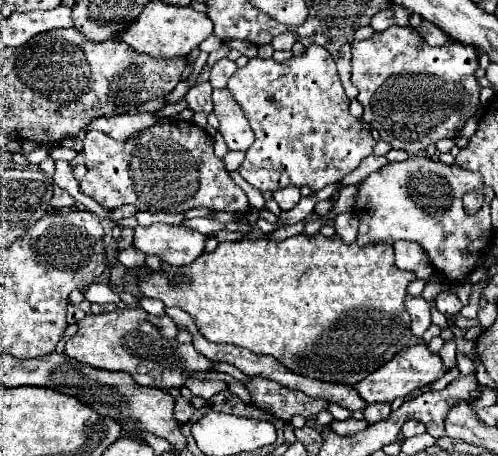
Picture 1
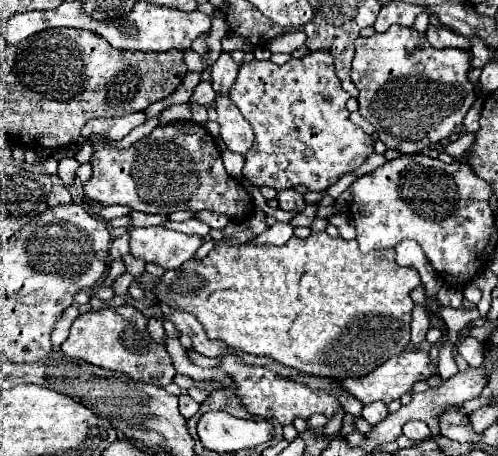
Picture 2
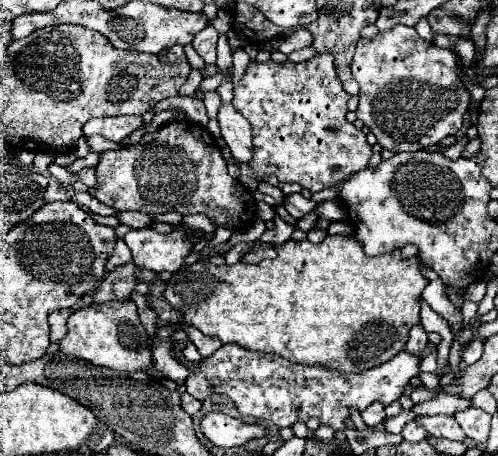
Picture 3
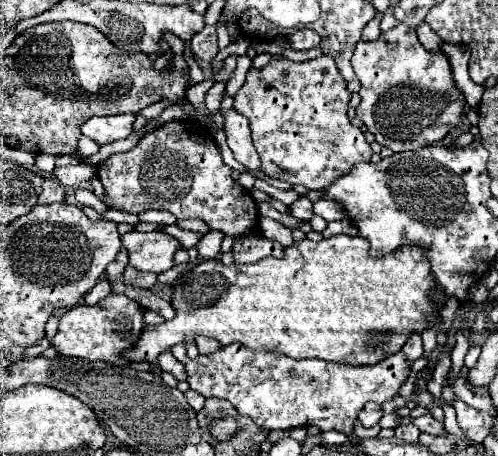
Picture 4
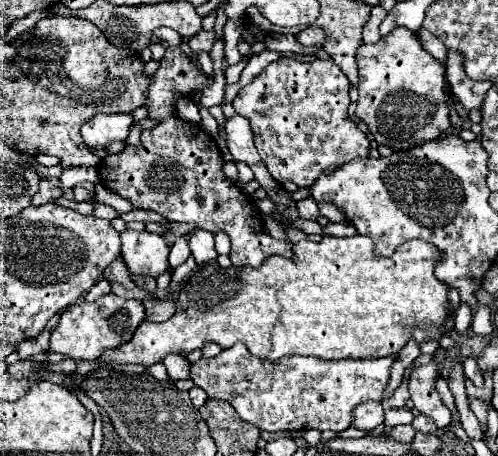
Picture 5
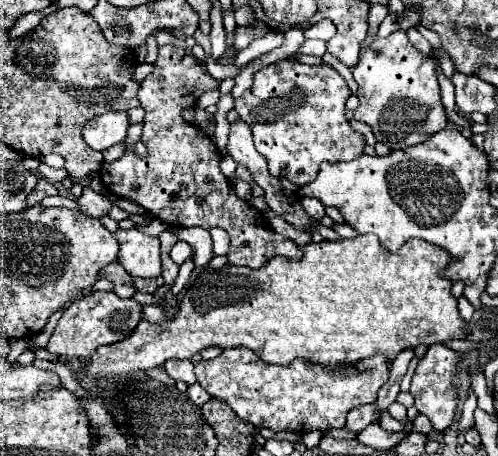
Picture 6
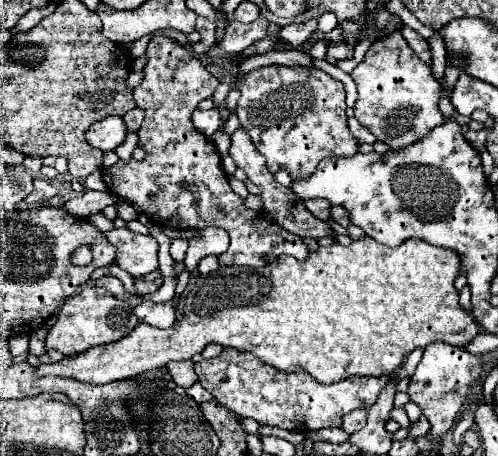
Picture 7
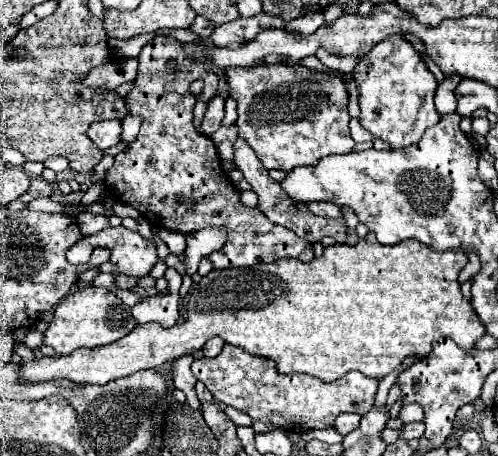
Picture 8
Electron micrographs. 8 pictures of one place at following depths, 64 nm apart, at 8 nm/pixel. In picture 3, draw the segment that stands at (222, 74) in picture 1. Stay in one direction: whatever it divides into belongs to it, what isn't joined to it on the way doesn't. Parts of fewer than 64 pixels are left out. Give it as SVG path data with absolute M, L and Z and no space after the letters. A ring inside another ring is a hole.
M224 34L218 38L218 58L216 58L216 66L218 66L220 72L232 70L232 52L228 48L228 40L226 40ZM232 76L228 78L228 80L224 80L218 88L216 88L216 92L220 94L220 98L222 103L229 104L233 100L233 89L234 89L234 82L232 82Z

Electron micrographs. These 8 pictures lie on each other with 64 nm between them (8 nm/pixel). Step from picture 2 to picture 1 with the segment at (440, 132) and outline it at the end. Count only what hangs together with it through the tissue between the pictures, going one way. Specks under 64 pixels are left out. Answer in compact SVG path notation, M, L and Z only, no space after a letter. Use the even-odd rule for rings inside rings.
M390 26L384 32L374 32L368 40L360 40L360 42L354 40L352 42L352 84L360 92L358 102L364 106L364 120L380 132L380 138L384 142L388 142L392 148L404 150L404 152L408 152L412 156L426 150L430 144L436 144L442 138L454 138L462 130L467 120L470 120L476 114L478 104L480 104L480 84L476 80L476 70L478 70L478 54L476 54L476 50L472 46L464 46L464 44L458 44L458 42L452 42L452 44L448 42L444 46L428 46L412 26L406 26L406 28Z

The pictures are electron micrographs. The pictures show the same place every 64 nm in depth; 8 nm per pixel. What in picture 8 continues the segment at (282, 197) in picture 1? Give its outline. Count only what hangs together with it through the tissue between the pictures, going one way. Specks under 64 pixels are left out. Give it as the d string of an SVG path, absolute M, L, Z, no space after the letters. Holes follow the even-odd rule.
M308 202L308 208L312 214L322 218L340 218L340 206L328 204L328 202Z

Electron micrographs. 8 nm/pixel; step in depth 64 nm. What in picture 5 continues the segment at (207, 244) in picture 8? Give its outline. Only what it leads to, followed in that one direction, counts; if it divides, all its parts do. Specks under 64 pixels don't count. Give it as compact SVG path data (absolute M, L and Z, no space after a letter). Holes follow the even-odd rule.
M224 232L215 234L215 249L218 255L228 255L230 252L230 238Z

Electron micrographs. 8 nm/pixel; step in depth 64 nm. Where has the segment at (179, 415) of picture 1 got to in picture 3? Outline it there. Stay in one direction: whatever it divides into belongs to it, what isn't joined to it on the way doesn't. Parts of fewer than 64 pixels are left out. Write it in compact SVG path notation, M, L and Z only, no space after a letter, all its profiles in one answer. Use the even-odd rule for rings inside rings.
M184 392L182 396L180 396L180 404L182 404L182 408L184 408L184 412L186 414L190 414L190 416L194 416L196 412L200 412L200 408L202 408L202 402L200 400L196 400L196 398L192 398L188 392Z

